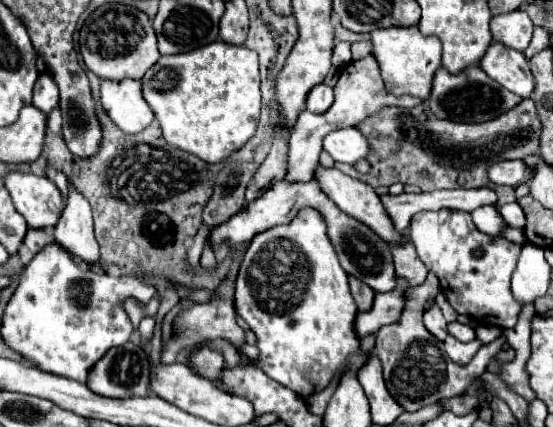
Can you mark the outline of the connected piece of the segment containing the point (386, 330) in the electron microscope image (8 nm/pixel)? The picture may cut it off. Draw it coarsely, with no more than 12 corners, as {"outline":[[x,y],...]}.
{"outline":[[438,277],[410,287],[406,305],[376,333],[390,395],[406,411],[462,395],[502,351],[482,345],[468,365],[440,349],[422,323]]}

